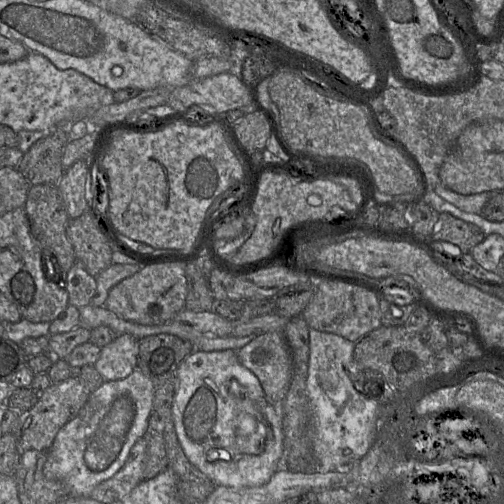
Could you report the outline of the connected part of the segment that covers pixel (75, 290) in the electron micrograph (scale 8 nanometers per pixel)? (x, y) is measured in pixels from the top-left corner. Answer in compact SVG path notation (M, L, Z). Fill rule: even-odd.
M76 260L63 278L69 305L79 308L90 304L96 291L96 279L86 271L82 262Z

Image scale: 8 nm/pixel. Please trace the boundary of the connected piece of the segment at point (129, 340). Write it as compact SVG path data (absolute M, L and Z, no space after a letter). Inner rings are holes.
M119 334L101 348L95 367L104 381L118 380L131 374L138 365L138 339L131 334Z

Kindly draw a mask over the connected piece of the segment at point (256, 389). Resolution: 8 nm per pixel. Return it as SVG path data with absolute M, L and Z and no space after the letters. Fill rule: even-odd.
M194 350L178 366L177 377L178 390L172 402L172 415L178 440L188 460L216 486L243 488L261 486L267 483L273 474L279 470L279 461L284 449L284 433L281 425L281 405L273 404L267 397L258 378L239 362L236 351Z

